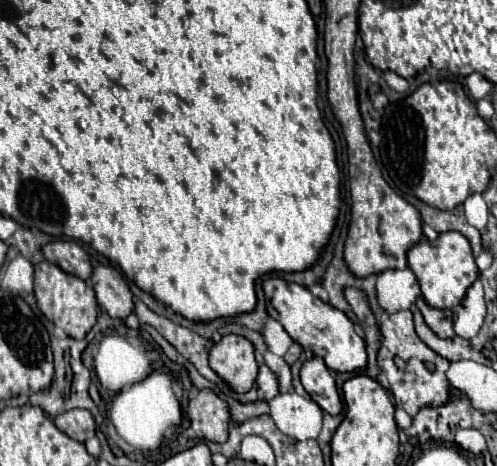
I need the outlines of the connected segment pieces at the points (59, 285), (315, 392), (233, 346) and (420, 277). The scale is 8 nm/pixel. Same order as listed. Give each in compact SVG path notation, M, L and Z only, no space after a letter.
M39 262L35 266L35 298L41 312L55 324L61 326L71 338L85 338L85 334L93 328L99 314L99 304L95 298L95 290L81 278L63 272L53 262Z
M321 358L305 360L301 366L301 384L307 394L327 412L337 416L341 412L341 398L335 388L335 380Z
M225 334L209 352L211 368L237 392L247 392L257 378L255 348L245 336Z
M441 232L437 240L421 238L407 254L407 264L417 276L417 282L421 286L421 294L427 300L429 306L435 308L453 308L457 306L471 282L479 276L479 270L475 266L475 258L471 252L471 246L467 238L459 232Z

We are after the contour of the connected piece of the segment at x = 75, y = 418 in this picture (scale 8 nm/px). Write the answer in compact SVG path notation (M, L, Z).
M69 410L67 414L55 416L55 424L71 438L85 442L87 438L95 436L95 418L89 410Z

